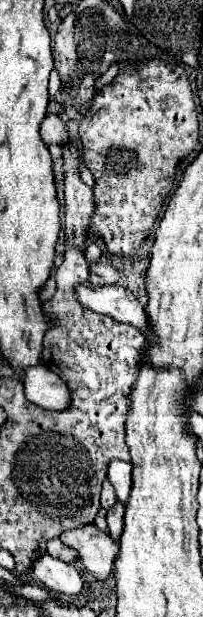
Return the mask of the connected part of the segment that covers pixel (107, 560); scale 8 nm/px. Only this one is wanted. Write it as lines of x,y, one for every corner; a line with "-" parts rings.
86,524
60,534
60,540
80,554
84,568
98,580
106,580
112,572
118,544
96,524

